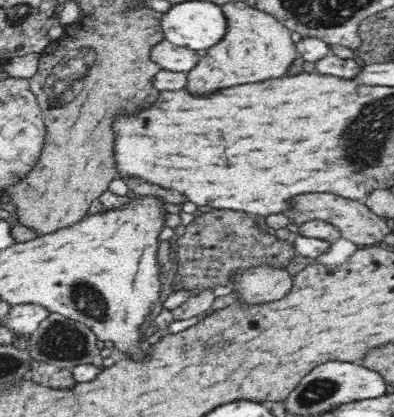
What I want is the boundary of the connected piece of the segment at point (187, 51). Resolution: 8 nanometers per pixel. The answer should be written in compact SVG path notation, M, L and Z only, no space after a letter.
M166 39L152 49L151 58L164 70L188 73L201 60L198 52L188 47L176 46Z

